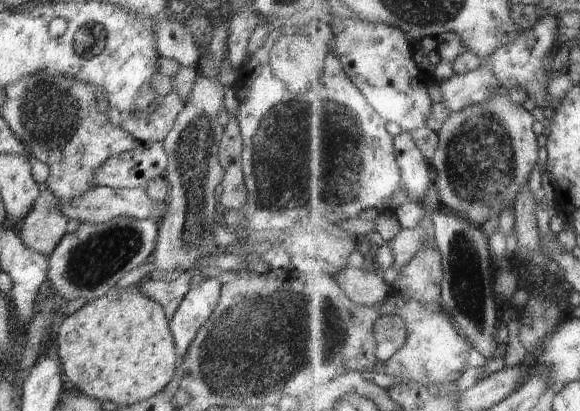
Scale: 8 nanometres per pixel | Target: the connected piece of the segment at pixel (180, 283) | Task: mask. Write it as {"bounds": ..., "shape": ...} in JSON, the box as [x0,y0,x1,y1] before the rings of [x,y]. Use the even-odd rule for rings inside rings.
{"bounds":[138,274,192,321],"shape":[[[186,274],[180,275],[174,281],[143,279],[138,286],[144,295],[162,306],[169,321],[181,300],[192,287]]]}

